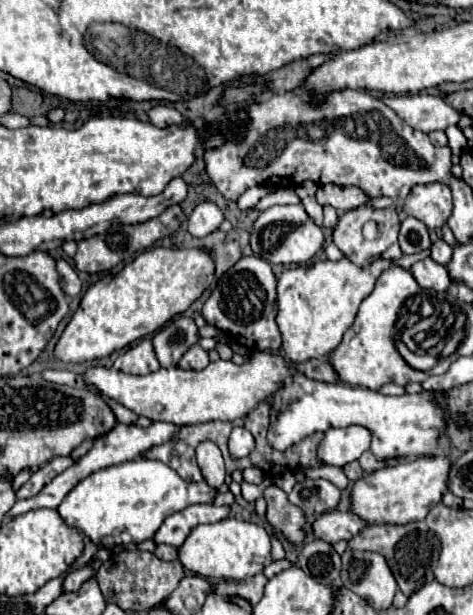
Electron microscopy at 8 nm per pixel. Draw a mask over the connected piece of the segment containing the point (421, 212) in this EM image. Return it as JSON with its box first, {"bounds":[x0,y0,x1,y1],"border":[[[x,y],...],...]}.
{"bounds":[403,183,451,229],"border":[[[443,183],[415,185],[407,195],[403,209],[429,229],[439,229],[451,215],[451,189]]]}

